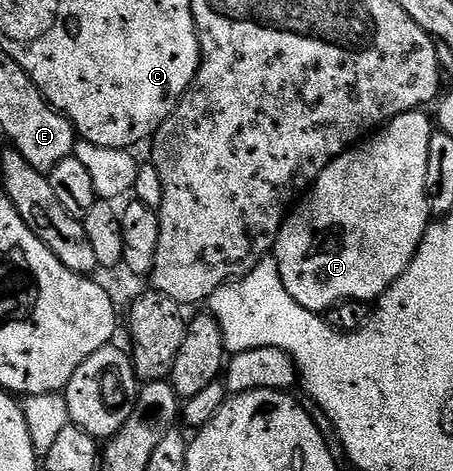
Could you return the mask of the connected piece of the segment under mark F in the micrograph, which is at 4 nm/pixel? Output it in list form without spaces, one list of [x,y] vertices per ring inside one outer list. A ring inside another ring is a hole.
[[[418,111],[390,117],[364,143],[358,144],[356,147],[348,149],[343,155],[336,157],[321,172],[317,182],[296,202],[292,212],[286,216],[284,223],[281,224],[277,241],[273,245],[272,256],[277,259],[277,274],[283,279],[283,287],[287,287],[287,295],[291,295],[291,299],[295,299],[295,303],[299,303],[299,307],[312,313],[324,314],[333,306],[338,305],[340,301],[373,303],[385,294],[387,287],[391,287],[391,283],[395,283],[395,279],[399,279],[399,275],[403,275],[403,271],[407,271],[411,259],[417,254],[417,248],[423,235],[429,230],[431,224],[429,200],[427,199],[427,147],[431,143],[435,125],[430,114],[428,117],[425,113],[428,112]]]

